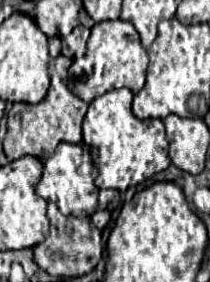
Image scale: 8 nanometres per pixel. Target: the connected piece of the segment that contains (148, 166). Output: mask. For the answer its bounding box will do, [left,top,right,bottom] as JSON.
[83,89,171,202]

